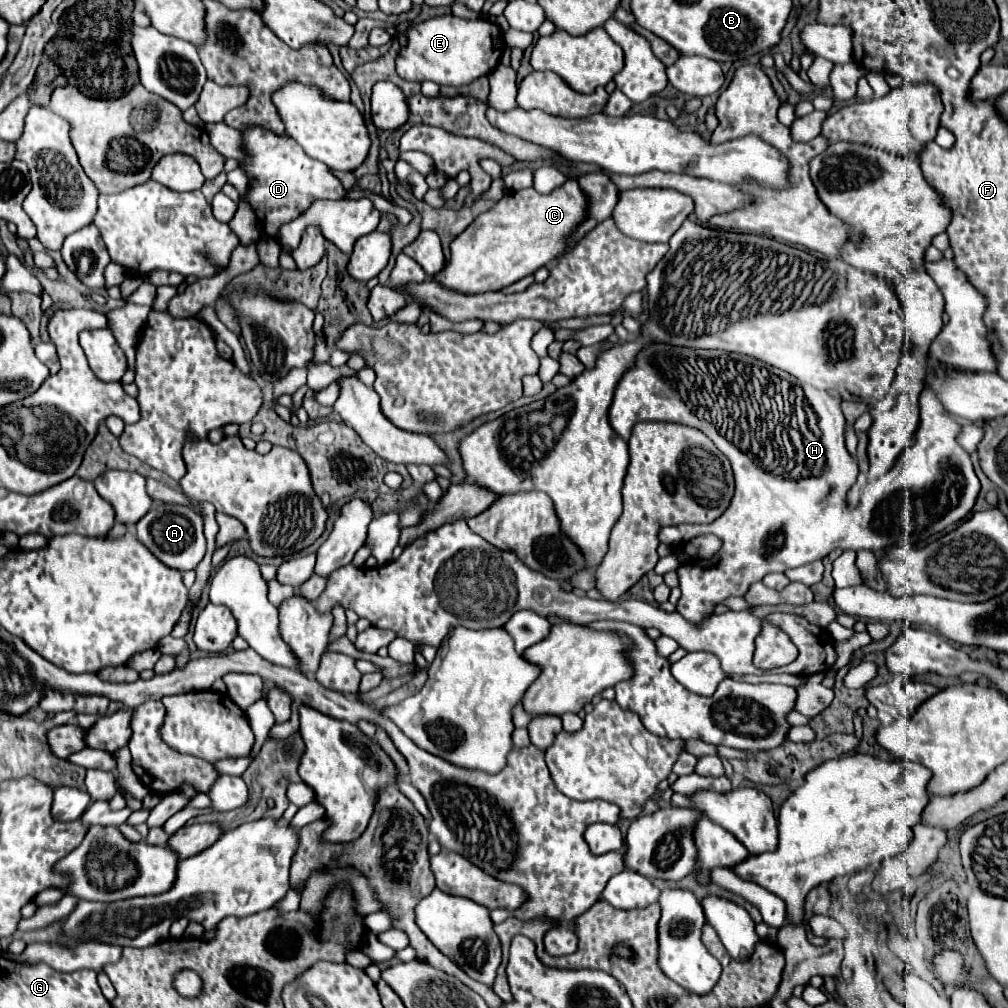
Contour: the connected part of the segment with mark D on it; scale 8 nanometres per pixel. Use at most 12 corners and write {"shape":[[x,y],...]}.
{"shape":[[243,131],[241,163],[263,231],[315,199],[343,199],[329,167],[291,137]]}

